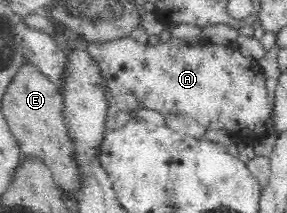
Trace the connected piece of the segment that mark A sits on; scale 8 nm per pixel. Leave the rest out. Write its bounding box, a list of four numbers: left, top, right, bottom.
[84,34,271,140]

